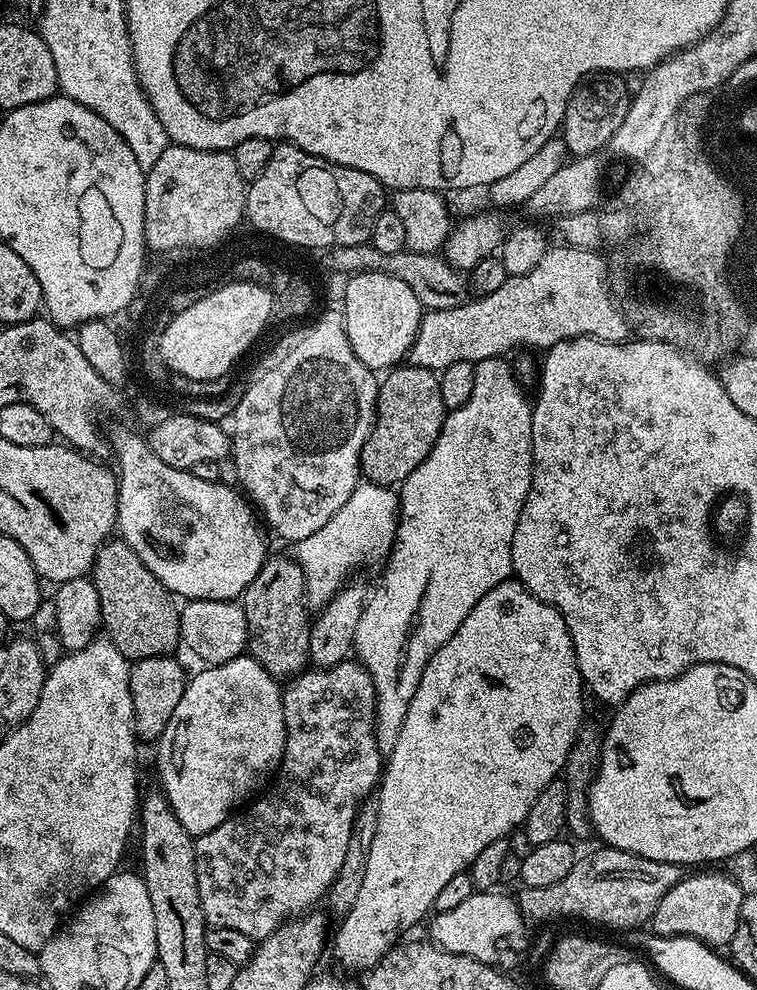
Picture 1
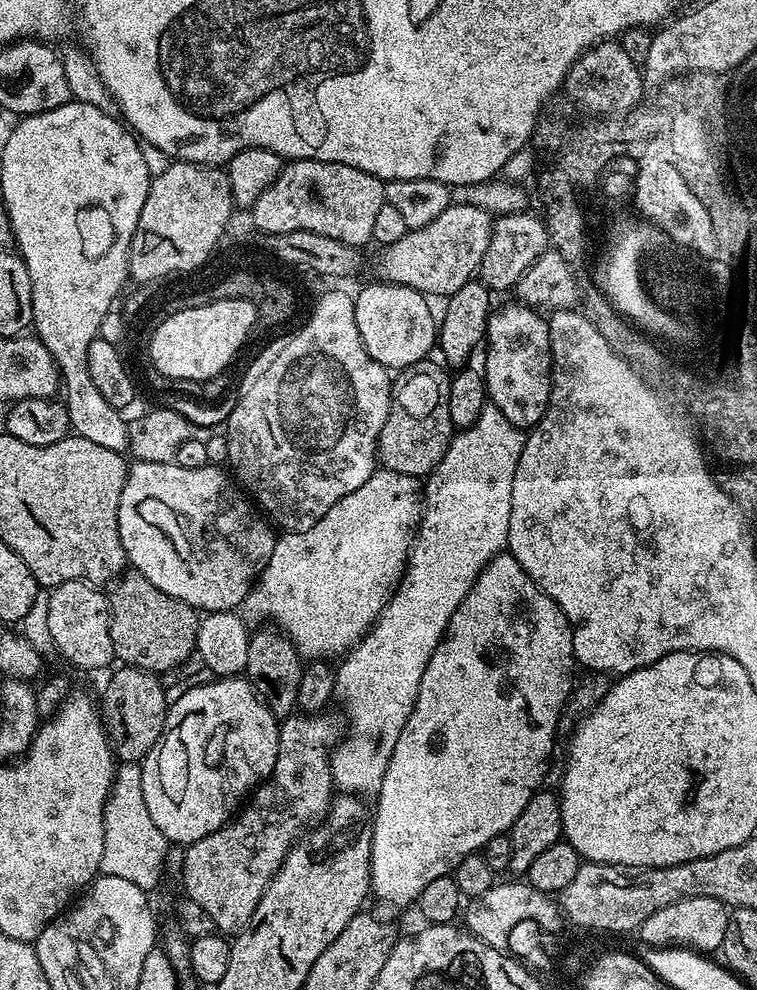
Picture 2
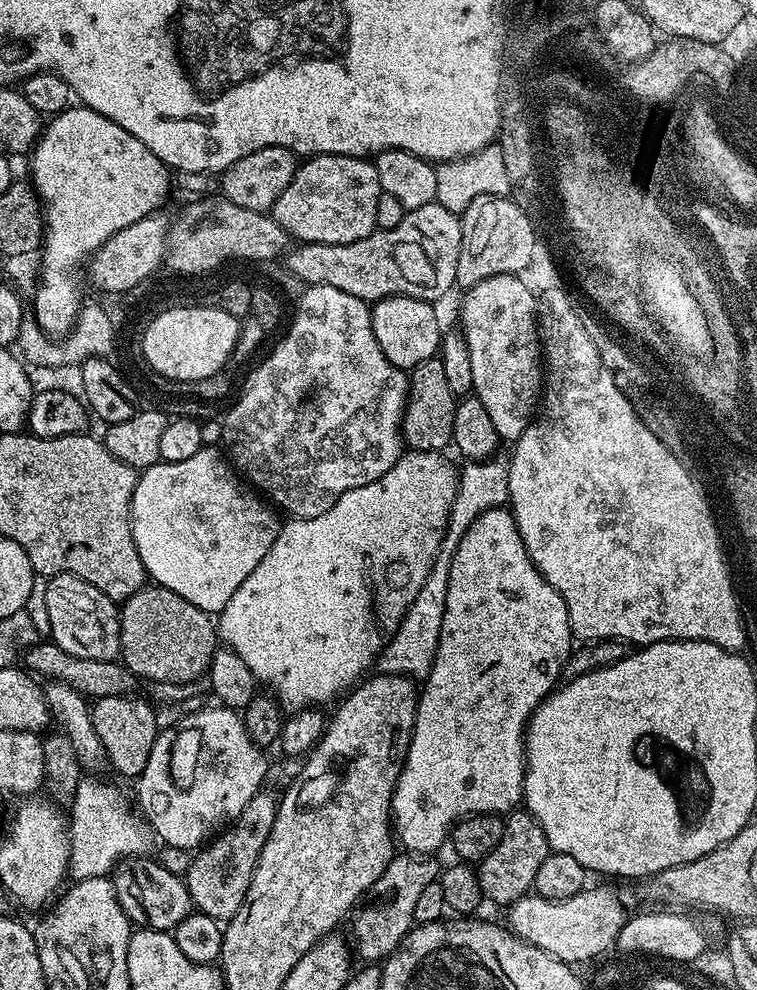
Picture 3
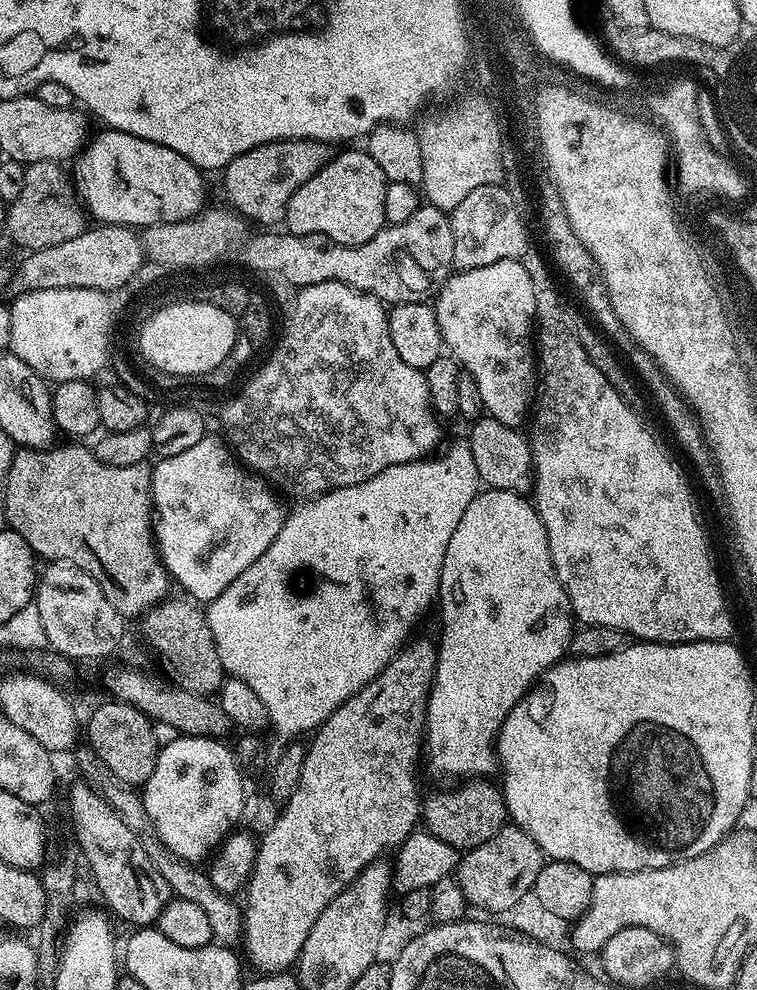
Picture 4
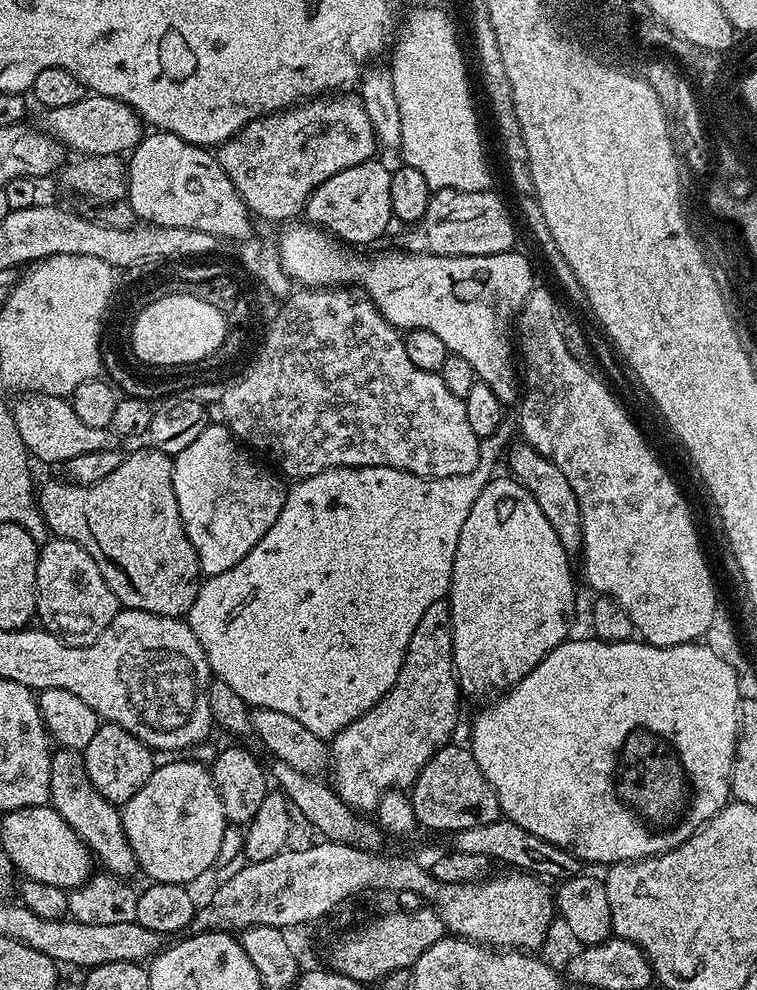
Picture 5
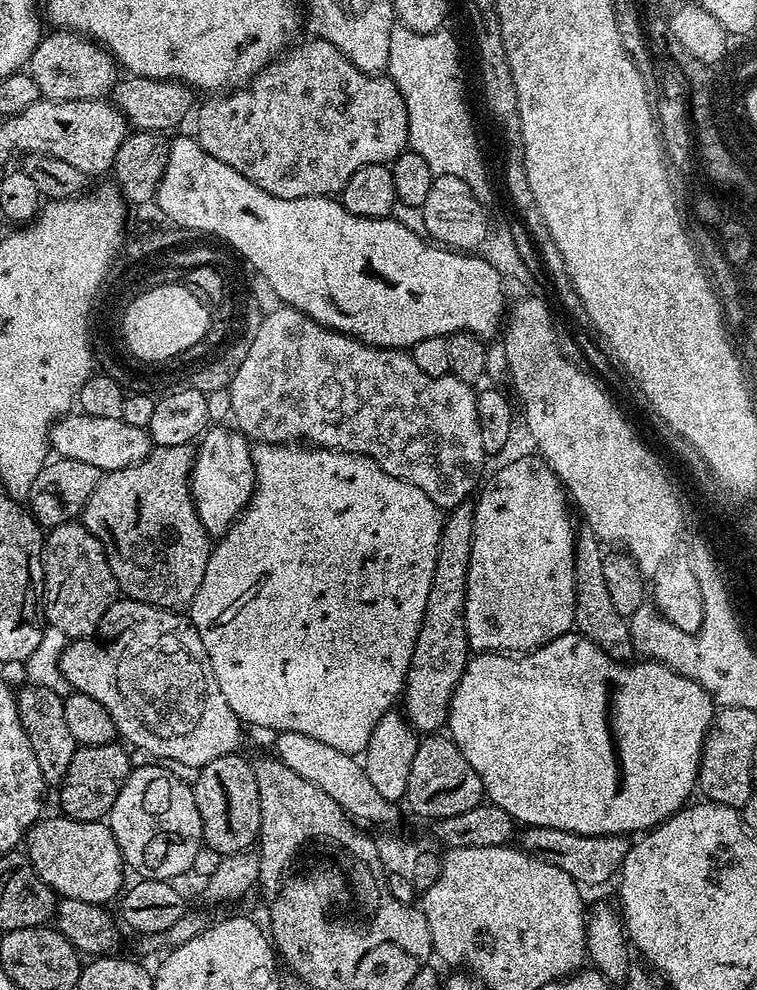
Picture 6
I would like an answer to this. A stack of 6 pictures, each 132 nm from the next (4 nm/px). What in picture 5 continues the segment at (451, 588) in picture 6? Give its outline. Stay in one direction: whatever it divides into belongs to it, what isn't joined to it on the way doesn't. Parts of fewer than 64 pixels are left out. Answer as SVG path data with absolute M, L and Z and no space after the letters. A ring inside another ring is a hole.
M437 602L422 614L394 686L390 686L388 693L371 710L331 737L330 784L342 802L361 814L372 814L380 805L382 794L389 788L407 789L418 778L428 759L453 739L452 731L460 720L460 700L462 693L460 683L456 681L452 645L452 609L447 603Z

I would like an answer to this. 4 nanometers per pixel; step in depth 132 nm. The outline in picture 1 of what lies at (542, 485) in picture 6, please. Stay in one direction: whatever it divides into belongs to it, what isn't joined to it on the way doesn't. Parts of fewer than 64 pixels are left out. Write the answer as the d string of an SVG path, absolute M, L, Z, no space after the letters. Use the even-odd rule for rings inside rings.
M515 578L503 580L498 586L494 586L494 590L490 590L490 594L482 594L482 598L478 598L474 610L466 614L466 622L462 622L462 626L454 630L450 639L436 651L434 658L430 658L426 670L422 670L422 682L418 682L418 690L414 690L414 698L410 698L406 722L402 722L398 742L394 742L394 750L387 753L386 763L382 768L382 779L378 785L380 802L375 805L376 833L365 858L365 877L353 908L339 921L340 929L337 932L335 929L334 939L330 944L331 951L332 948L336 951L336 960L342 967L349 968L352 972L358 971L359 968L375 968L385 952L403 937L400 936L403 932L410 931L424 915L427 917L433 911L442 886L446 886L446 882L450 882L454 874L471 868L478 850L490 846L490 842L511 837L511 832L515 828L517 831L523 825L526 814L530 814L530 806L534 806L534 801L538 799L538 794L542 794L542 790L546 790L546 786L550 786L564 771L564 763L575 744L580 724L586 719L584 696L586 697L586 689L584 681L580 679L574 642L557 608L542 602Z

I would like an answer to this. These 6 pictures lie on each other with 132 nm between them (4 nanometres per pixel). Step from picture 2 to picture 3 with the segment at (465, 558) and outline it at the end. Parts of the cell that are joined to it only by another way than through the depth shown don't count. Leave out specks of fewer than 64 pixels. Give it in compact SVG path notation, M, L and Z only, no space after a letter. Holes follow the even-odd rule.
M502 458L473 460L459 469L456 482L456 497L452 514L448 522L448 531L440 544L440 554L433 564L422 590L406 610L400 620L398 630L388 640L388 645L380 651L378 668L381 673L390 676L407 676L423 678L432 669L436 657L436 647L442 634L442 614L446 606L446 590L448 589L448 566L460 539L470 530L470 526L491 508L499 508L508 504L508 460Z

